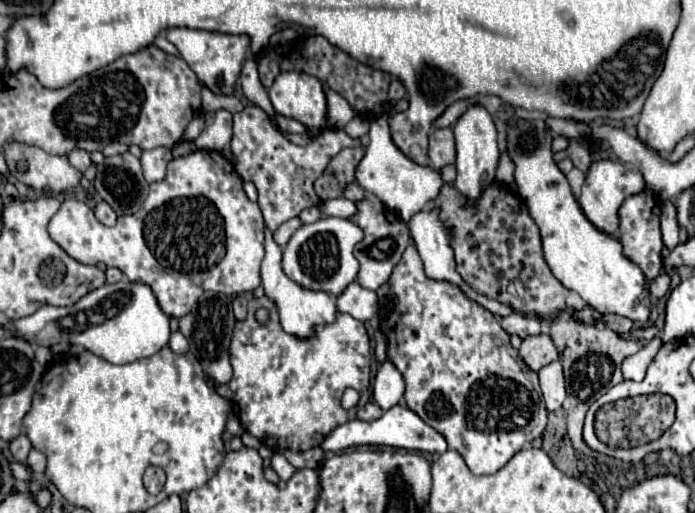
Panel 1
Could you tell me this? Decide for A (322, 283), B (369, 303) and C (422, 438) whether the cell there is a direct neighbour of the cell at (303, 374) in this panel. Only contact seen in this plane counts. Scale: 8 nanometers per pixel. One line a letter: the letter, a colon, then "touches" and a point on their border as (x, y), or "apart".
A: apart
B: touches (351, 316)
C: touches (336, 427)

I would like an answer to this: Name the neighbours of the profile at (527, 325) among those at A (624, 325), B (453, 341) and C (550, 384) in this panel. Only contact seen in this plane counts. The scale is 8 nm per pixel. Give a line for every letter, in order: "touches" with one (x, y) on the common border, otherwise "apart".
A: apart
B: touches (502, 327)
C: apart

